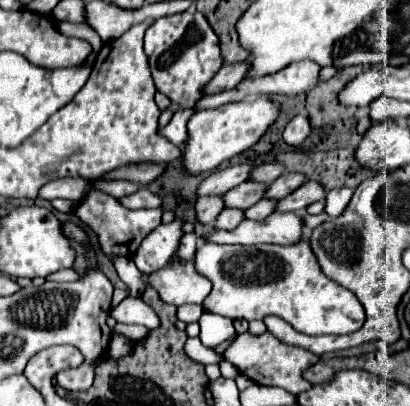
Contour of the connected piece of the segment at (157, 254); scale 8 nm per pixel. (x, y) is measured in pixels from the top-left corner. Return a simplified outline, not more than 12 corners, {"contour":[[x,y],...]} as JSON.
{"contour":[[184,220],[156,228],[134,262],[150,274],[174,258]]}

